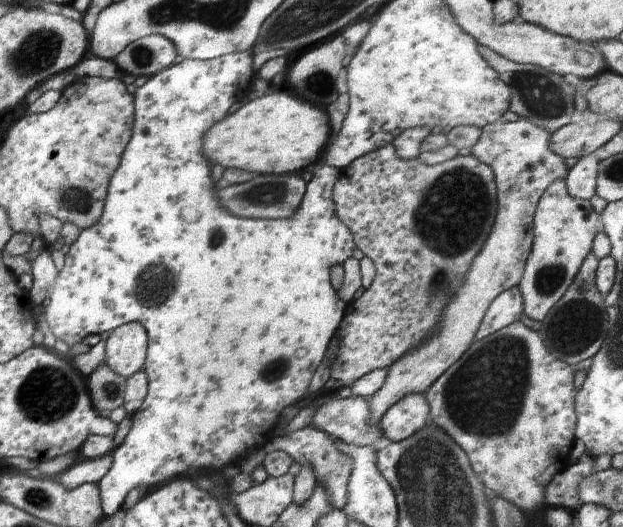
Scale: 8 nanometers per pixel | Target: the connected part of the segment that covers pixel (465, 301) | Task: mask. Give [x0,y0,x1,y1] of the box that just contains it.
[369,118,569,432]

